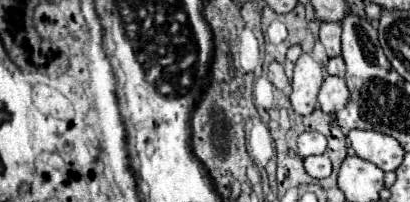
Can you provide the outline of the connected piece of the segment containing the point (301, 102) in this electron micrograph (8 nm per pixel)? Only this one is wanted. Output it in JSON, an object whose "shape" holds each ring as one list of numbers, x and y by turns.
{"shape":[[303,53,295,63,295,73,291,79,291,105,295,113,309,115,315,109,317,93,323,83,323,69,311,55]]}

